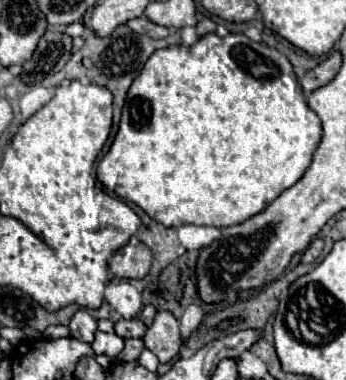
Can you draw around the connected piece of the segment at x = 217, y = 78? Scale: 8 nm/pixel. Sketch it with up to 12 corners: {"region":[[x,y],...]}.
{"region":[[242,33],[158,49],[96,177],[180,245],[262,213],[320,119]]}

